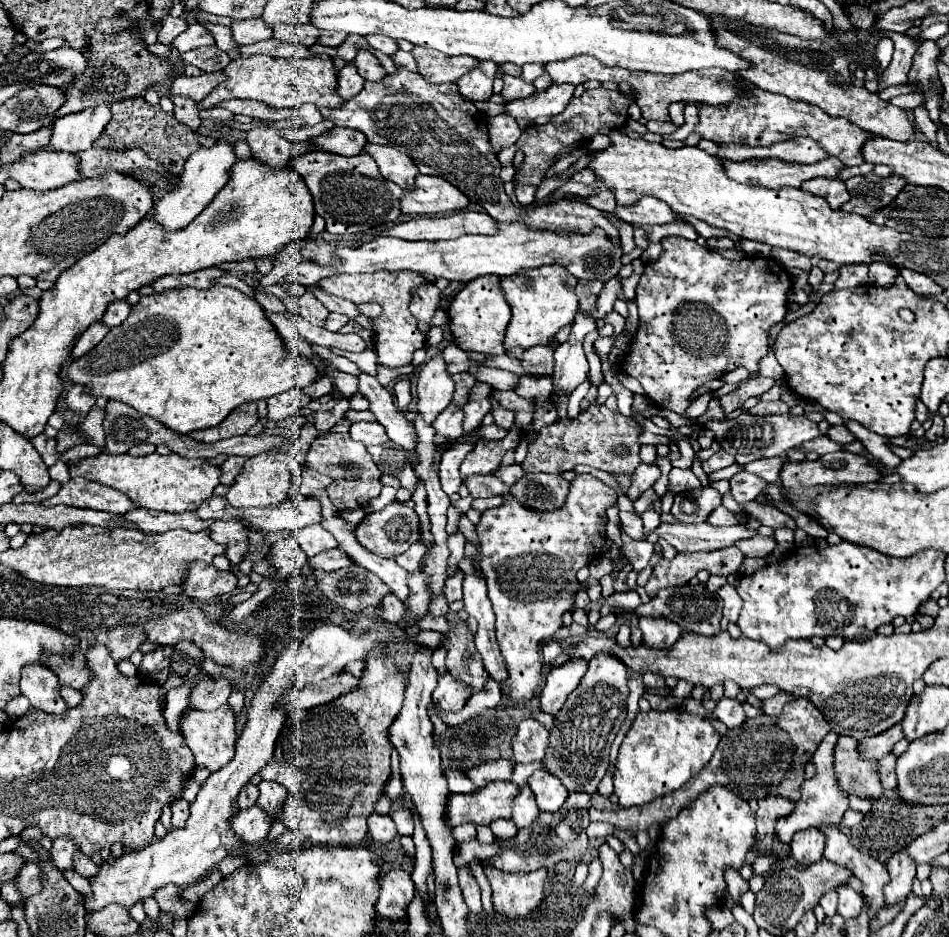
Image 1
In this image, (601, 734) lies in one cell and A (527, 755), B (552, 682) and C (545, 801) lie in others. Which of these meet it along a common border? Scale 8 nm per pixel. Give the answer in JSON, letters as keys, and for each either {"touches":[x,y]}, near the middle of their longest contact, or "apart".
{"A":{"touches":[548,744]},"B":{"touches":[572,690]},"C":{"touches":[557,776]}}

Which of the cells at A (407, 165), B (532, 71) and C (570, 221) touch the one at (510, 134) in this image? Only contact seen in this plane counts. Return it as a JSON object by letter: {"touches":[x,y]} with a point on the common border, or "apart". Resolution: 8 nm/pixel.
{"A":"apart","B":"apart","C":{"touches":[488,138]}}

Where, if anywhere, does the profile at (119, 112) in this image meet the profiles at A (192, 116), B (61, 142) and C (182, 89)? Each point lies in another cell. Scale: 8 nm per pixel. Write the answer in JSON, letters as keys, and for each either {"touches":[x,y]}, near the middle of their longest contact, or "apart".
{"A":{"touches":[183,122]},"B":{"touches":[104,127]},"C":"apart"}

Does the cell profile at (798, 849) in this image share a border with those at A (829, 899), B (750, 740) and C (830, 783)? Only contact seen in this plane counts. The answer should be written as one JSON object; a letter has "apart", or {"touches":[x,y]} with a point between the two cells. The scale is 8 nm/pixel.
{"A":"apart","B":"apart","C":{"touches":[800,830]}}

